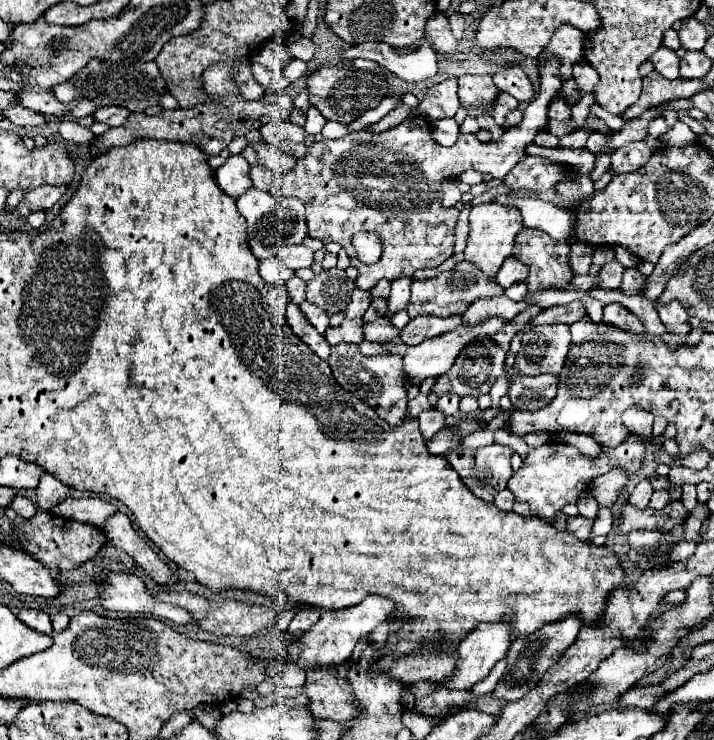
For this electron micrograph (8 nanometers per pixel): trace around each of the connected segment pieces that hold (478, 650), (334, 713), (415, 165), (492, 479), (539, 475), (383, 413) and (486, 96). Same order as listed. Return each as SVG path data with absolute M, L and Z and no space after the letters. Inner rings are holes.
M502 621L502 623L480 623L472 633L468 633L468 637L460 643L458 647L458 659L456 659L456 665L454 665L454 671L450 677L446 677L444 681L440 683L426 683L426 681L418 681L416 685L412 685L412 693L416 695L416 699L420 697L426 697L430 695L438 685L446 685L450 689L470 689L472 685L476 685L478 681L482 681L490 671L492 667L506 657L506 651L512 643L512 631L510 631L510 623Z
M348 665L332 669L310 669L306 673L306 687L302 693L310 701L308 707L314 719L334 719L344 723L356 713L354 703L350 703L350 685L344 679L346 671Z
M548 55L544 59L542 75L540 75L540 91L538 97L530 101L524 111L524 119L520 125L510 127L498 141L482 143L476 135L462 135L452 147L438 145L432 135L428 121L424 117L410 117L400 125L384 131L384 133L370 133L358 131L348 133L340 139L324 139L312 143L304 159L296 161L296 167L290 173L282 173L276 177L274 189L270 191L278 201L286 199L300 199L306 205L306 223L308 235L322 241L322 243L340 243L350 257L350 265L360 271L356 279L358 289L372 289L380 279L394 281L398 277L412 277L414 271L426 267L438 267L446 259L452 257L454 247L454 227L458 219L458 209L444 209L442 207L442 181L462 175L466 169L474 169L480 173L490 173L496 179L504 179L512 167L522 159L526 153L526 145L534 141L536 133L544 129L548 115L546 107L554 95L560 95L562 79L558 77L558 57ZM360 231L378 231L384 241L384 253L380 263L364 265L356 259L356 251L352 245L352 237Z
M494 443L494 445L482 447L478 457L452 453L448 455L448 463L456 469L462 483L478 499L492 503L494 495L506 489L506 483L512 473L512 467L510 467L512 455L514 455L514 449Z
M630 435L624 439L616 449L602 449L600 457L586 457L576 447L564 445L564 443L546 443L538 449L530 449L528 457L524 459L524 465L518 473L510 479L510 491L514 493L516 501L524 501L530 505L530 515L552 521L554 515L568 503L576 503L578 495L588 489L588 481L608 473L614 467L622 467L628 473L636 473L646 457L644 443Z
M340 343L332 349L328 359L334 379L350 393L358 395L366 405L370 405L380 419L384 419L390 427L396 427L406 419L406 383L402 383L402 357L398 355L376 355L364 357L354 343Z
M464 75L458 77L458 97L462 107L472 115L492 115L494 99L498 97L498 87L490 75Z

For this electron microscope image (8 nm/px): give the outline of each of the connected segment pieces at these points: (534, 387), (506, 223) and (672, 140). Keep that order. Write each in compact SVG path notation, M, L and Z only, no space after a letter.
M508 369L510 377L510 401L512 409L522 409L522 411L538 411L546 407L558 389L558 377L552 373L538 375L538 377L524 377L516 375L516 369Z
M486 201L486 203L474 205L470 211L470 235L468 235L468 245L464 249L464 259L474 263L486 275L494 277L500 265L504 263L504 259L512 255L514 237L522 229L524 229L524 223L522 223L518 207L502 205L498 201Z
M678 121L670 131L666 131L662 135L660 141L666 147L686 147L686 145L690 145L690 143L696 141L696 135L690 131L690 127L686 123Z

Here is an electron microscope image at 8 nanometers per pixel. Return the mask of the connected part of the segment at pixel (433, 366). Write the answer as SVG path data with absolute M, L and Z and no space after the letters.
M494 317L494 319L488 319L486 323L480 323L478 327L460 325L454 331L448 331L444 335L438 335L434 339L426 339L424 343L408 347L408 353L404 357L404 371L406 371L408 381L410 383L422 383L426 377L444 375L454 365L454 359L460 355L460 351L462 351L462 347L466 347L466 343L470 343L474 339L488 339L488 337L496 335L502 327L504 327L504 321L498 319L498 317Z

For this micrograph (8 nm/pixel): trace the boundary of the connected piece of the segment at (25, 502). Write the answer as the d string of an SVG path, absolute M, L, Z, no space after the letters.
M14 497L8 507L14 509L14 511L16 511L20 517L24 517L24 519L30 519L30 517L36 513L34 503L32 503L30 499L26 499L26 497Z

